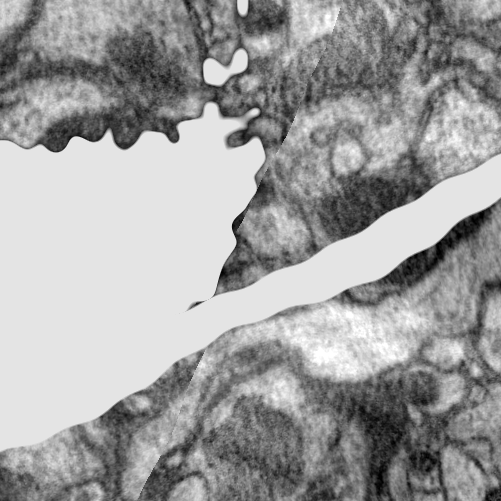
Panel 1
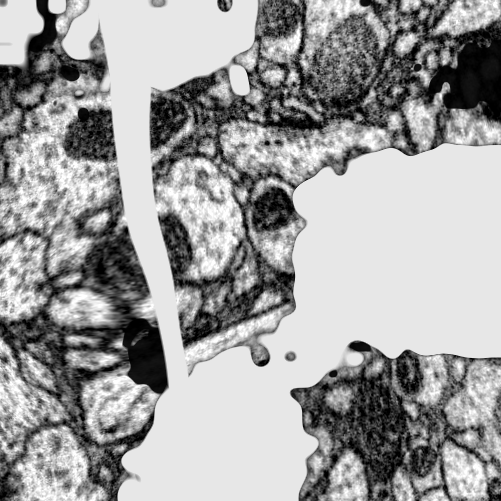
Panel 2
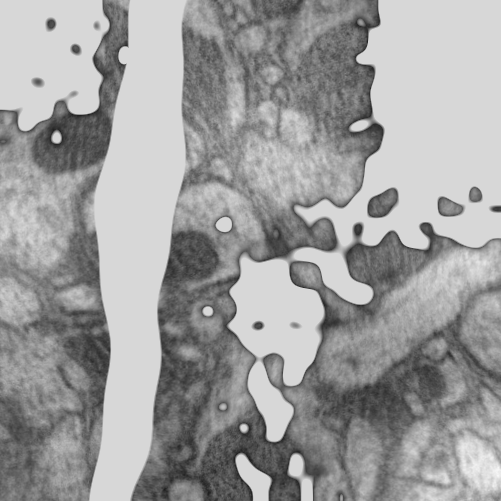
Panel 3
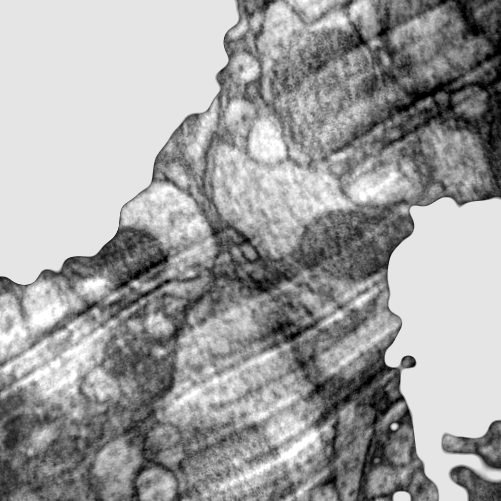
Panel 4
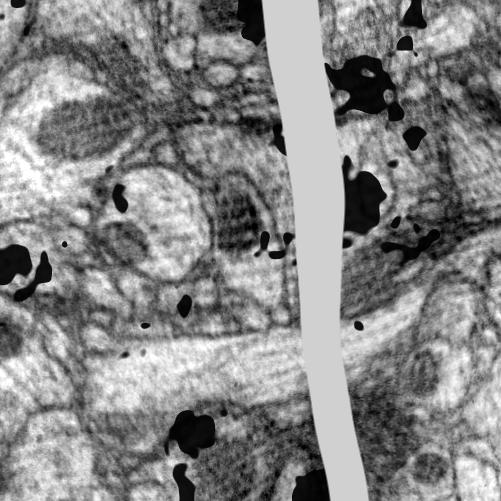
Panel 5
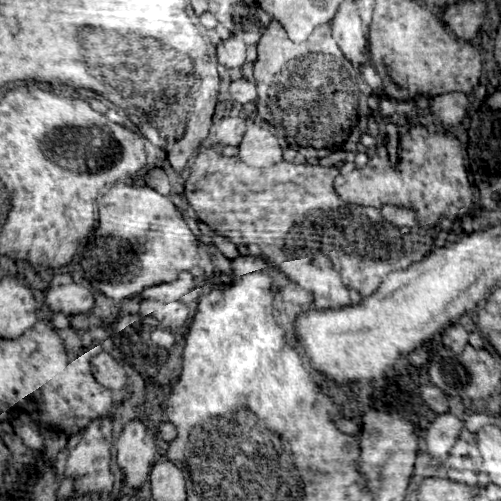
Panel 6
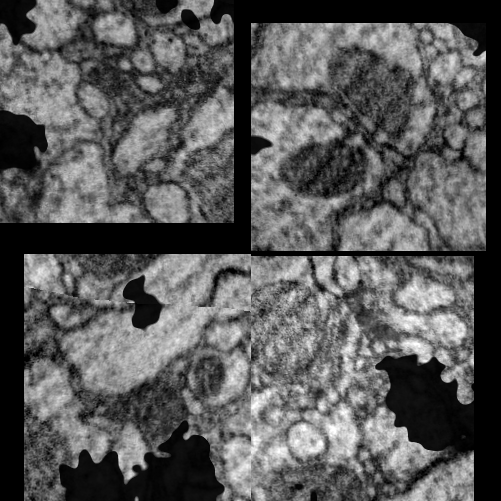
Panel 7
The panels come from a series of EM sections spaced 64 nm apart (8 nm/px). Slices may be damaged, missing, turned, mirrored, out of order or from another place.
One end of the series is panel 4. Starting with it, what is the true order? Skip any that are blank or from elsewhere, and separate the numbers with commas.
4, 6, 3, 7, 1, 2, 5

